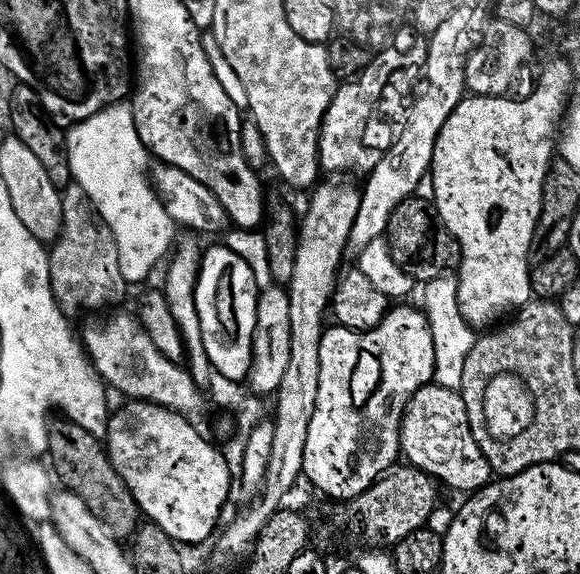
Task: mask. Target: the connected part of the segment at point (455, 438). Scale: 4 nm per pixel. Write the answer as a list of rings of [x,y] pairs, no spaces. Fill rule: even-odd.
[[[432,381],[413,393],[403,413],[399,449],[410,466],[421,469],[442,486],[444,483],[455,491],[474,493],[492,482],[491,466],[469,429],[469,413],[465,413],[465,401],[456,388],[441,387]]]

